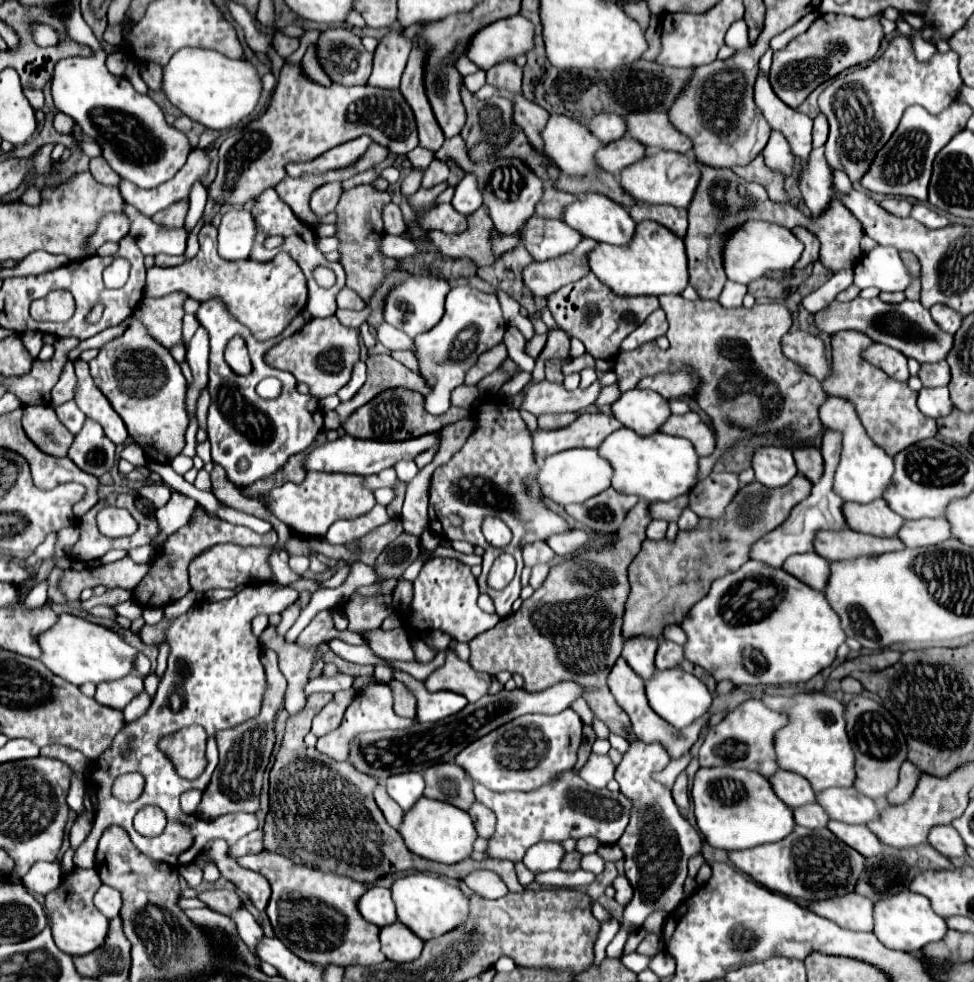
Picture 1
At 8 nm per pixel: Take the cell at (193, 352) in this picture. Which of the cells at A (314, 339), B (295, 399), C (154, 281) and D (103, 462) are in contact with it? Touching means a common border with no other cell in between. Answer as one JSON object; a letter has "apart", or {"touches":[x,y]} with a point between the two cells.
{"A":"apart","B":{"touches":[208,352]},"C":"apart","D":"apart"}

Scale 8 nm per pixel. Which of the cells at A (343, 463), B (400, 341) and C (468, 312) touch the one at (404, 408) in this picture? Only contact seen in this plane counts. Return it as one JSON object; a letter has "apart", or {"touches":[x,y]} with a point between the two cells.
{"A":{"touches":[386,440]},"B":"apart","C":{"touches":[433,413]}}

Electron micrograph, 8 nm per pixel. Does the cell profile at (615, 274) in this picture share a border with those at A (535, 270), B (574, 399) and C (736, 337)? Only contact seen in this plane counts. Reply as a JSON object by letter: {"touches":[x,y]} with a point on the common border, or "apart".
{"A":{"touches":[587,258]},"B":"apart","C":{"touches":[669,293]}}

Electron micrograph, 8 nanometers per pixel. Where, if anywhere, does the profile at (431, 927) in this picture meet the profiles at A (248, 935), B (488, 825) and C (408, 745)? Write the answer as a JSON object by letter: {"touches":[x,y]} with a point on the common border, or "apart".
{"A":"apart","B":"apart","C":"apart"}

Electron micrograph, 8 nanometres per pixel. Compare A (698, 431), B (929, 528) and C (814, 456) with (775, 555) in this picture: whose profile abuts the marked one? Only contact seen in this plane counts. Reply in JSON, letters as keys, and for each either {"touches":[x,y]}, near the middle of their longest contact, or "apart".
{"A":"apart","B":"apart","C":{"touches":[824,464]}}

